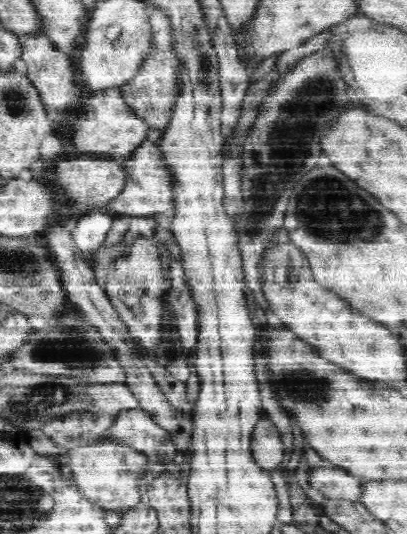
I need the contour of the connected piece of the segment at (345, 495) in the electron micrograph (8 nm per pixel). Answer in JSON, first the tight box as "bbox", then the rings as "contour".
{"bbox":[310,465,366,502],"contour":[[[338,465],[316,469],[310,486],[326,495],[328,499],[353,502],[362,501],[366,491],[363,478],[356,477],[349,470]]]}

